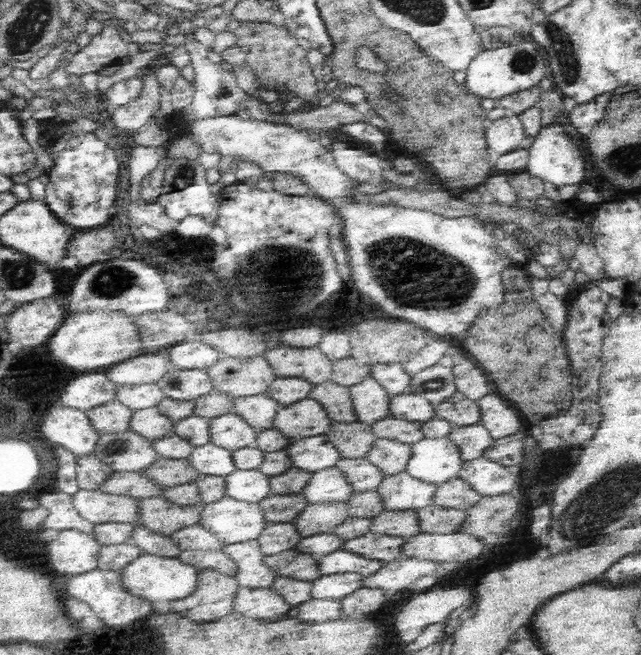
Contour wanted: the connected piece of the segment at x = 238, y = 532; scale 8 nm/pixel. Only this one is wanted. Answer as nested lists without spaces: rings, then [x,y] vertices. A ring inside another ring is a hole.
[[[226,496],[207,505],[200,525],[231,545],[256,540],[269,523],[260,503],[240,502]]]

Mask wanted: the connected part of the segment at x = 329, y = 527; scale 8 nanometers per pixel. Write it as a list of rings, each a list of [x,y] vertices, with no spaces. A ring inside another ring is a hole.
[[[345,502],[310,503],[294,520],[298,533],[303,537],[334,533],[338,525],[350,517]]]

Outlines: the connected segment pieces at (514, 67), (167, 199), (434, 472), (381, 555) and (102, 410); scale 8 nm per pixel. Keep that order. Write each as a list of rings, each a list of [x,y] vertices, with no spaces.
[[[515,41],[507,46],[484,49],[466,70],[466,87],[484,98],[498,100],[501,96],[520,92],[538,84],[542,78],[549,76],[548,62],[540,47],[534,41]]]
[[[198,157],[174,158],[167,163],[163,180],[163,193],[158,196],[156,204],[164,206],[166,214],[172,220],[179,222],[185,216],[196,215],[204,217],[209,225],[219,216],[217,197],[209,191],[210,185],[206,180],[206,170]]]
[[[424,437],[420,442],[412,445],[412,454],[406,466],[406,471],[418,480],[430,482],[438,486],[459,477],[464,459],[460,447],[450,437],[428,438]]]
[[[370,531],[364,536],[344,542],[342,548],[371,559],[388,562],[401,558],[402,544],[406,540],[406,537],[381,535]]]
[[[117,398],[86,412],[99,434],[115,434],[131,431],[134,411]]]

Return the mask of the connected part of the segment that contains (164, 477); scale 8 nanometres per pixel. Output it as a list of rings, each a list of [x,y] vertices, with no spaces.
[[[160,456],[154,464],[148,466],[144,471],[146,471],[148,477],[160,481],[162,485],[167,487],[194,483],[196,476],[199,475],[190,459]]]

